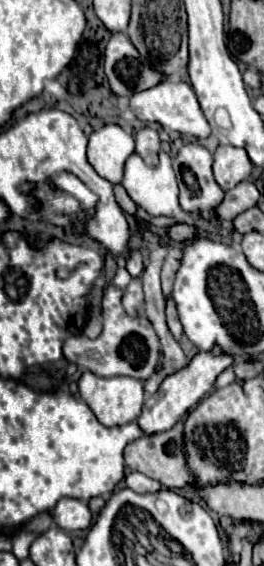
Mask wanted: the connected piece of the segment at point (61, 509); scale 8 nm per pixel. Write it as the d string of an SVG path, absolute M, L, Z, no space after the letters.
M65 497L65 499L59 499L59 503L55 505L53 521L65 531L87 529L91 525L91 511L85 501Z

